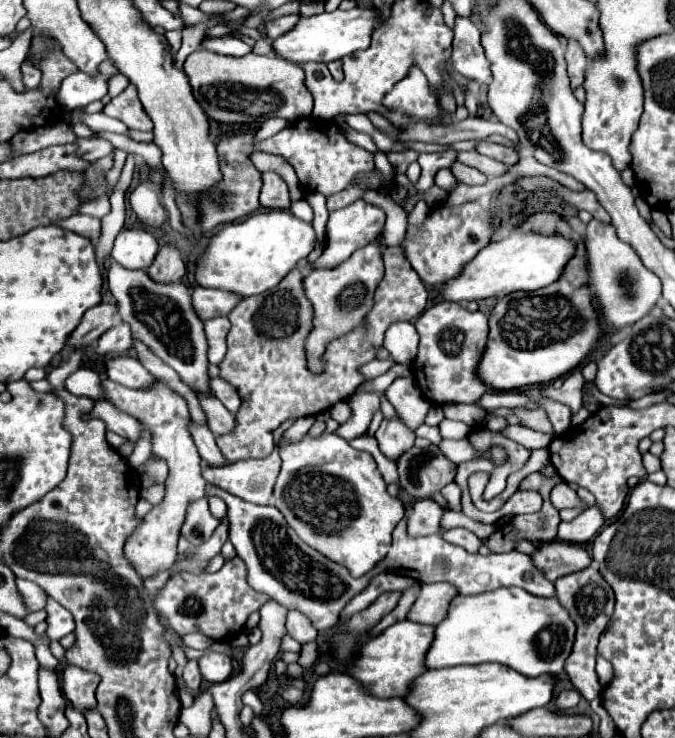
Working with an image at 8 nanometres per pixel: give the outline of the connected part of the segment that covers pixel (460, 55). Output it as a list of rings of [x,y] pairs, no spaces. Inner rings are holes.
[[[457,18],[455,22],[451,62],[453,68],[467,80],[473,80],[477,84],[489,84],[489,60],[485,58],[485,52],[481,48],[481,34],[477,28],[473,28],[473,22],[469,18]]]

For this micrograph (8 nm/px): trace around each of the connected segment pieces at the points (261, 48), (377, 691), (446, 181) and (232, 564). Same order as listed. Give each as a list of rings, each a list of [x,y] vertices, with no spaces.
[[[261,26],[258,28],[259,32],[261,32],[262,38],[259,38],[254,46],[253,52],[259,55],[266,55],[271,52],[271,46],[269,44],[269,37],[265,32],[265,26]]]
[[[401,620],[393,626],[389,626],[385,632],[381,632],[375,638],[369,638],[361,644],[357,660],[349,666],[349,676],[363,682],[365,688],[375,696],[407,696],[415,678],[425,674],[425,652],[429,644],[433,642],[433,630],[435,626],[417,624],[411,620]]]
[[[439,170],[437,172],[437,176],[435,176],[435,184],[439,186],[439,188],[443,188],[445,192],[451,192],[457,184],[459,184],[459,180],[451,174],[451,170]]]
[[[233,558],[233,560],[227,560],[225,566],[215,574],[207,574],[207,572],[199,576],[187,574],[187,572],[173,574],[165,584],[165,588],[161,590],[161,594],[157,594],[153,604],[157,612],[163,612],[167,616],[171,628],[179,636],[201,632],[211,640],[221,642],[229,634],[241,632],[249,614],[259,610],[261,604],[269,600],[271,600],[269,596],[249,588],[245,580],[245,562],[241,562],[239,558]]]

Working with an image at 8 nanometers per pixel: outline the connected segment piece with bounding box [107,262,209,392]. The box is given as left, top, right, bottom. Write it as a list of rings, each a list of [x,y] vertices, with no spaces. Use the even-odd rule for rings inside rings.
[[[111,264],[107,282],[111,294],[119,304],[119,318],[131,326],[133,338],[141,340],[153,354],[169,364],[185,384],[201,392],[209,392],[207,376],[207,338],[203,322],[193,314],[191,292],[183,282],[157,284],[143,270],[125,270],[119,264]]]

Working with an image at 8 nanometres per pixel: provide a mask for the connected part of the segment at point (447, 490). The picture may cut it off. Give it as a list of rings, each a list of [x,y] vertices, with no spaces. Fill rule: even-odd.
[[[451,482],[449,486],[445,486],[445,488],[441,490],[441,494],[447,498],[447,502],[449,502],[449,506],[453,511],[461,511],[462,491],[455,482]]]

